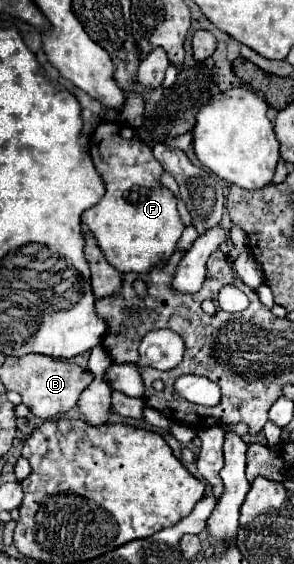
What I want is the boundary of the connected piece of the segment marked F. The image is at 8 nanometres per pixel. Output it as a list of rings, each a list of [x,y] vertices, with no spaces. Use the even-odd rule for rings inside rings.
[[[102,123],[90,139],[90,155],[106,193],[80,219],[94,233],[108,263],[120,273],[146,273],[156,265],[164,265],[174,253],[184,225],[176,195],[160,185],[164,169],[154,159],[152,147],[140,141],[134,129],[124,123]]]

